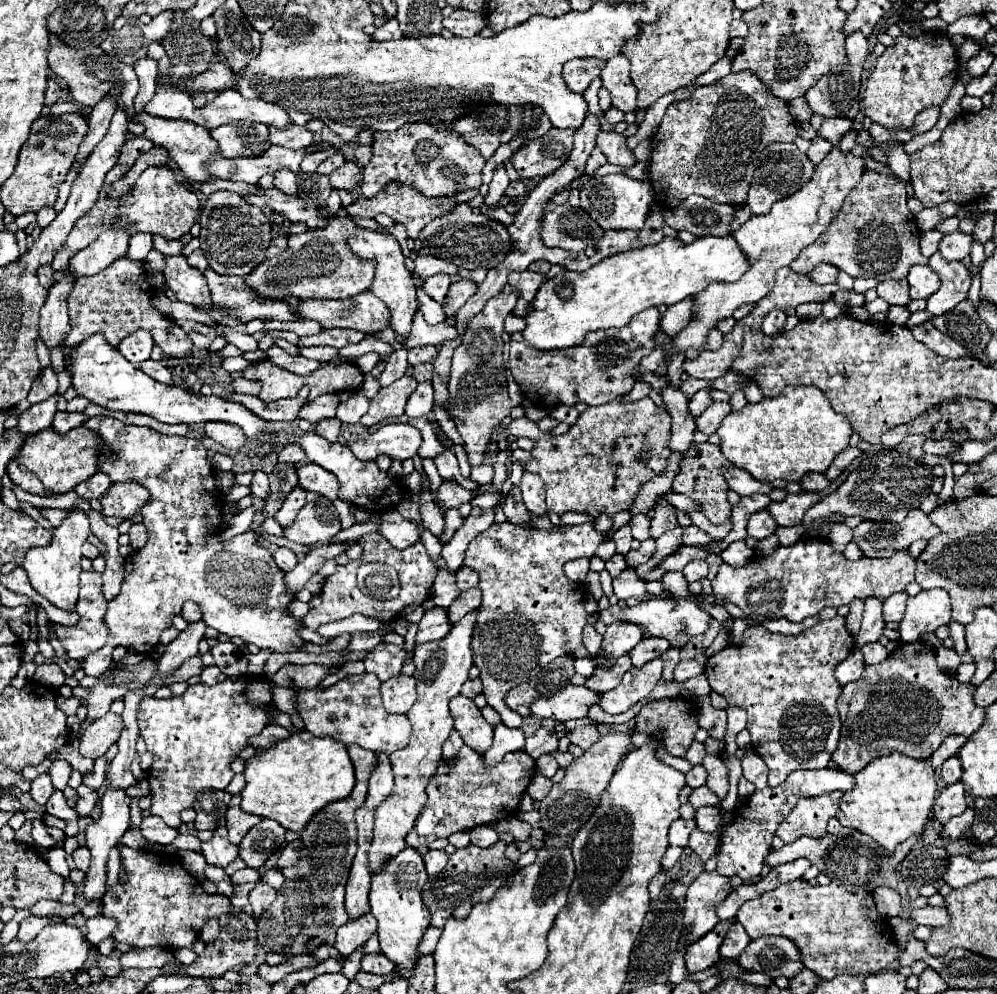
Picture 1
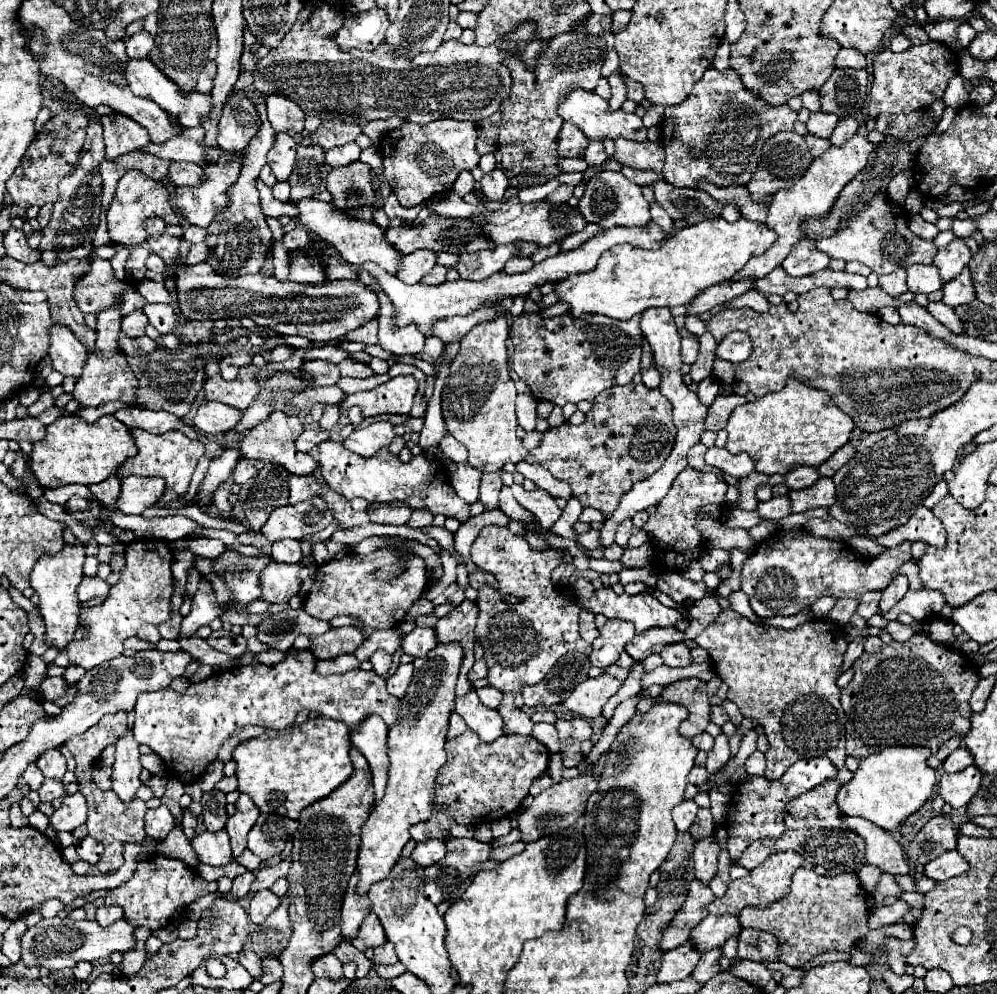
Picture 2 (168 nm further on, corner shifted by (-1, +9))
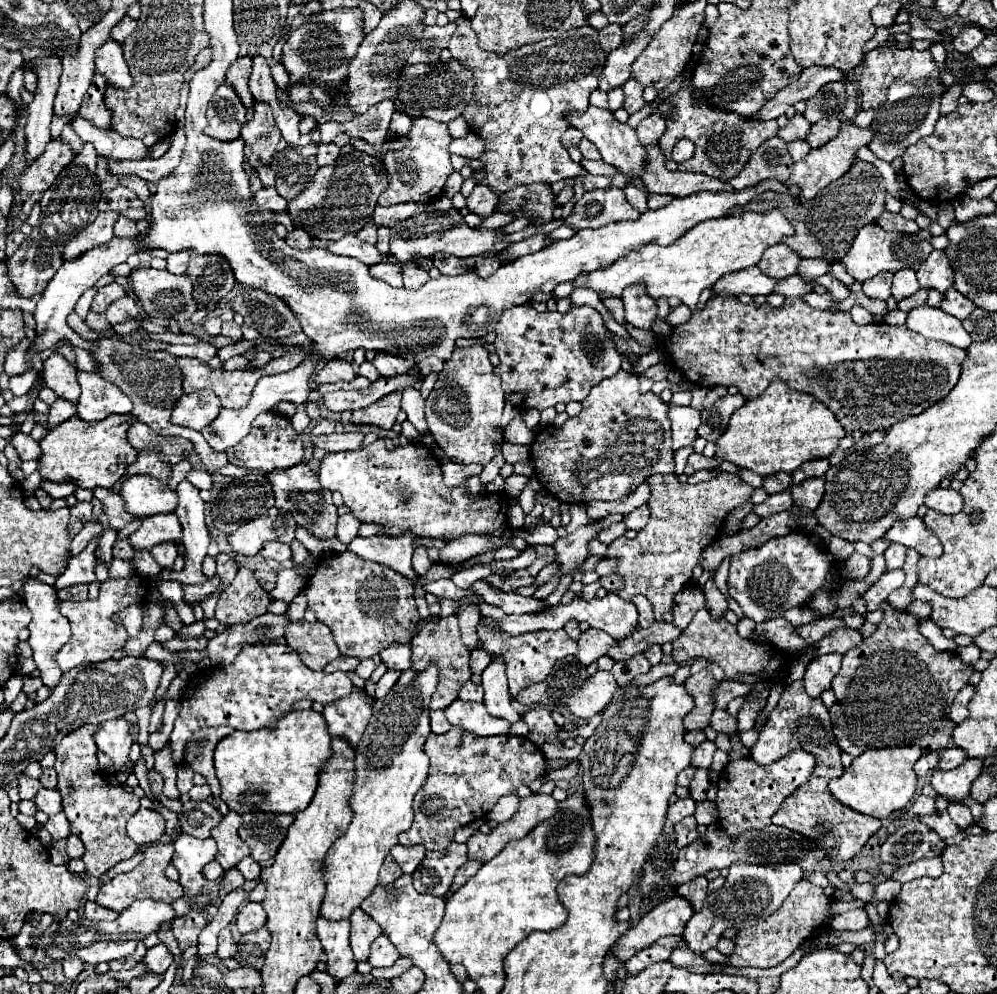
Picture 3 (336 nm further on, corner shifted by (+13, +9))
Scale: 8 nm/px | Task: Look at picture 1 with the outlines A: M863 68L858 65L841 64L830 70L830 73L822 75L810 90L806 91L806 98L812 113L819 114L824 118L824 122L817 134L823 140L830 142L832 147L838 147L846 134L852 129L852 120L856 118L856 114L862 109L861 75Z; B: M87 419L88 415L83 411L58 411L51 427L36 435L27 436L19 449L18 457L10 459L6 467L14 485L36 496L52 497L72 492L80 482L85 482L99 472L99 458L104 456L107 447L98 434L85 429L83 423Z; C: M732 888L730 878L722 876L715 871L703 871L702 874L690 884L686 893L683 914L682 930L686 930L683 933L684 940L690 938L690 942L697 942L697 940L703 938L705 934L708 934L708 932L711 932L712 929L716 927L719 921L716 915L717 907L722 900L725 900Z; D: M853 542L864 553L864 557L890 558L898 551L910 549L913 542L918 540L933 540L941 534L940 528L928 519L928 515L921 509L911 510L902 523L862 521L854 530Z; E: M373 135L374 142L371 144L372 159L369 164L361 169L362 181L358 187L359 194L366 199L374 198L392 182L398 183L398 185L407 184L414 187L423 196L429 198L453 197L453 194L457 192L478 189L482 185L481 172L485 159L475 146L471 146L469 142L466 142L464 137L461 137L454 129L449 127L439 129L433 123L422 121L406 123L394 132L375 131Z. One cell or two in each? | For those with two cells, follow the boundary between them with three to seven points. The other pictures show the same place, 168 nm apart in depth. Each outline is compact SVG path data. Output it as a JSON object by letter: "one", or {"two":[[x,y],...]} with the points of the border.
{"A":{"two":[[824,118],[840,116],[851,120]]},"B":{"two":[[82,426],[73,427],[64,432],[58,432],[51,427]]},"C":"one","D":"one","E":"one"}

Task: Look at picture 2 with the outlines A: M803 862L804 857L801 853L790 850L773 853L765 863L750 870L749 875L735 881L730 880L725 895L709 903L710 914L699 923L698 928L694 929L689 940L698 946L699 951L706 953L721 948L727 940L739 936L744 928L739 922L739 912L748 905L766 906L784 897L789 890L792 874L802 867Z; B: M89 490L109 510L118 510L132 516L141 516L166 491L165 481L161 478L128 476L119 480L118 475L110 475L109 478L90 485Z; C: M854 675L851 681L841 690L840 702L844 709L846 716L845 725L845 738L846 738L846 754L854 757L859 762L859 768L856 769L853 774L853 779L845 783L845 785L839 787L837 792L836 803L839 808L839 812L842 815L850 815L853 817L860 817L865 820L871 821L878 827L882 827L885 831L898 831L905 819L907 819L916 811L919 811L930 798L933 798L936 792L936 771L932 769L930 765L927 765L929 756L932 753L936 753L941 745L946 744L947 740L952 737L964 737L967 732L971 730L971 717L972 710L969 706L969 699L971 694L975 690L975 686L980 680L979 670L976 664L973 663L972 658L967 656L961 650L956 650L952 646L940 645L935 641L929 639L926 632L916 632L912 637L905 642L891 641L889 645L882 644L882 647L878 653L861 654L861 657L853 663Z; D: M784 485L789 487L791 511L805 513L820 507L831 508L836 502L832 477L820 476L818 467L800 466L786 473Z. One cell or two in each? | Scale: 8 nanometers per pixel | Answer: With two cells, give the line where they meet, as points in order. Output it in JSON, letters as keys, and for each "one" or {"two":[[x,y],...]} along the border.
{"A":{"two":[[710,914],[728,913],[737,916]]},"B":{"two":[[120,480],[119,493],[113,504],[116,509]]},"C":{"two":[[932,752],[927,747],[919,745],[891,745],[869,754],[860,762]]},"D":{"two":[[820,476],[811,486],[790,490]]}}

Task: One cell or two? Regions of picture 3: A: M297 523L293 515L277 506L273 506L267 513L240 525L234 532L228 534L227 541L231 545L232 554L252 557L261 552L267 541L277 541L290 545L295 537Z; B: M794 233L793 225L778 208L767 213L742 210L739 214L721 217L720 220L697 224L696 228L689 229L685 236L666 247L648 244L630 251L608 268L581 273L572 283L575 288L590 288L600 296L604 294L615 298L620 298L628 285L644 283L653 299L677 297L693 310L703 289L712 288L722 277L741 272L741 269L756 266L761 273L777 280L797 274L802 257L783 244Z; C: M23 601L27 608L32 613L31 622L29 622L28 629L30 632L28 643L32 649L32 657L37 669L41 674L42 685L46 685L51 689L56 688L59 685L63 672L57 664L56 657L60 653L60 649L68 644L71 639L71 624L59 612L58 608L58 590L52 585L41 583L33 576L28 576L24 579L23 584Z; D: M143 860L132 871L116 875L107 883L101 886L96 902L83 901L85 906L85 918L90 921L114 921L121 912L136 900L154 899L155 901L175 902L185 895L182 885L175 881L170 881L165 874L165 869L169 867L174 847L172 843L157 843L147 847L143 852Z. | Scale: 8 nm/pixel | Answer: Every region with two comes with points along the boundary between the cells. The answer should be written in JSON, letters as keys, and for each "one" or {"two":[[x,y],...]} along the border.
{"A":"one","B":{"two":[[782,243],[769,246],[762,253],[756,266]]},"C":"one","D":{"two":[[95,902],[108,908],[120,913]]}}

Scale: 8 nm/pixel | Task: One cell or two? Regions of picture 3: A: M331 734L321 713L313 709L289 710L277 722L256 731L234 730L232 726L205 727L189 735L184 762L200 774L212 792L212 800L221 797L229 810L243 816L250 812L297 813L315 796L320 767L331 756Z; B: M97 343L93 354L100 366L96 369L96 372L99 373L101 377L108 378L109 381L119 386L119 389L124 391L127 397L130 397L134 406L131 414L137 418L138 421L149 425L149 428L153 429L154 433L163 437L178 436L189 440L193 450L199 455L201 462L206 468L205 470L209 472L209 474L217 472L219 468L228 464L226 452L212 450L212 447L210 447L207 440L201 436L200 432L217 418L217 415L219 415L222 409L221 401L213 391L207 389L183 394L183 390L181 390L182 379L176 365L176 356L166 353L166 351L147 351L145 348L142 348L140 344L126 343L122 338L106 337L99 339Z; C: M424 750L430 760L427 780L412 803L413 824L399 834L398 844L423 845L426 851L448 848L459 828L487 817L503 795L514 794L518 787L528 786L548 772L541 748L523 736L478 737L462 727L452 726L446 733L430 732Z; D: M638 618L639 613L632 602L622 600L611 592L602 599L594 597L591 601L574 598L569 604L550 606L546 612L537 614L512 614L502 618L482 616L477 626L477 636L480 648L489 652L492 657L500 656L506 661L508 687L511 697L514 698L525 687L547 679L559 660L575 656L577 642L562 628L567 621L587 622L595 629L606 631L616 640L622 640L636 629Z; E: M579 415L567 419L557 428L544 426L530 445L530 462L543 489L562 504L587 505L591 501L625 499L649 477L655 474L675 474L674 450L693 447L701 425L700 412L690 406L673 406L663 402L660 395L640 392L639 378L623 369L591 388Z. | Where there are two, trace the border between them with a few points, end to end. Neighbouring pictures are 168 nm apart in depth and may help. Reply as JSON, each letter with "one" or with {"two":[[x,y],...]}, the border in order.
{"A":{"two":[[233,729],[216,745],[213,751],[213,768],[220,795]]},"B":{"two":[[182,393],[174,401],[168,419],[177,425],[199,432]]},"C":"one","D":{"two":[[480,624],[496,628],[511,636],[520,635],[523,632],[532,630],[561,628]]},"E":{"two":[[670,405],[667,415],[670,423],[673,450]]}}

